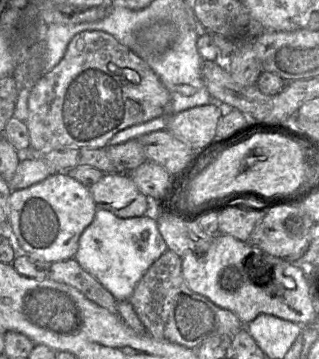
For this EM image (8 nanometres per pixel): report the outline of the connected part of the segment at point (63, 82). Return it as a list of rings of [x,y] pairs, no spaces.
[[[84,31],[75,35],[71,39],[62,60],[53,69],[38,77],[33,83],[33,87],[28,98],[28,117],[25,121],[29,130],[29,137],[31,141],[30,148],[36,153],[43,153],[53,149],[66,147],[104,149],[118,132],[167,114],[169,103],[170,94],[168,90],[145,60],[107,32]]]

